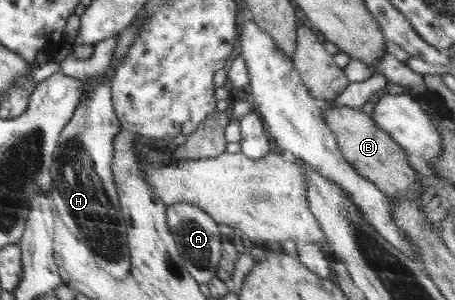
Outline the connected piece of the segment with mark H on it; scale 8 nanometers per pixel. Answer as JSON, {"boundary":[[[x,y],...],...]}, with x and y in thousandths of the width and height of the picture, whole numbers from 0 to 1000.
{"boundary":[[[257,117],[235,127],[204,153],[207,173],[191,200],[152,193],[132,213],[132,237],[141,250],[178,273],[198,273],[200,300],[136,433],[119,540],[110,557],[110,580],[116,587],[110,647],[119,663],[121,717],[165,780],[174,807],[182,807],[200,833],[213,887],[248,927],[275,927],[288,900],[284,770],[244,570],[251,533],[246,473],[266,430],[244,323],[248,257],[240,240],[259,140]]]}

